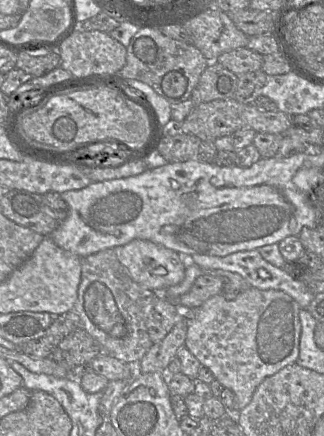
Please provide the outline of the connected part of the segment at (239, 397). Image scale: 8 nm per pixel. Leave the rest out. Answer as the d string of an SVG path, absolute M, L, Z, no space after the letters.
M250 287L235 299L227 300L221 294L214 295L195 308L188 317L184 346L207 367L223 387L234 393L233 415L244 409L251 401L260 383L282 368L296 363L299 356L301 324L299 304L287 293Z

